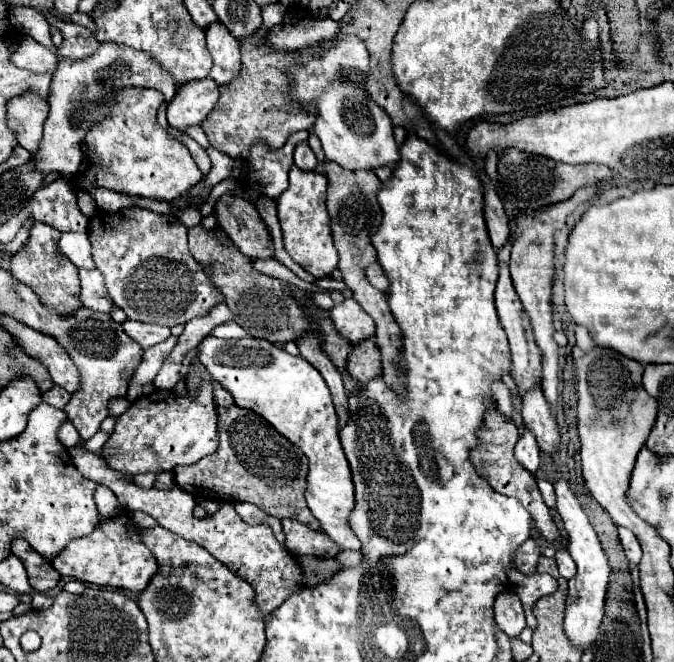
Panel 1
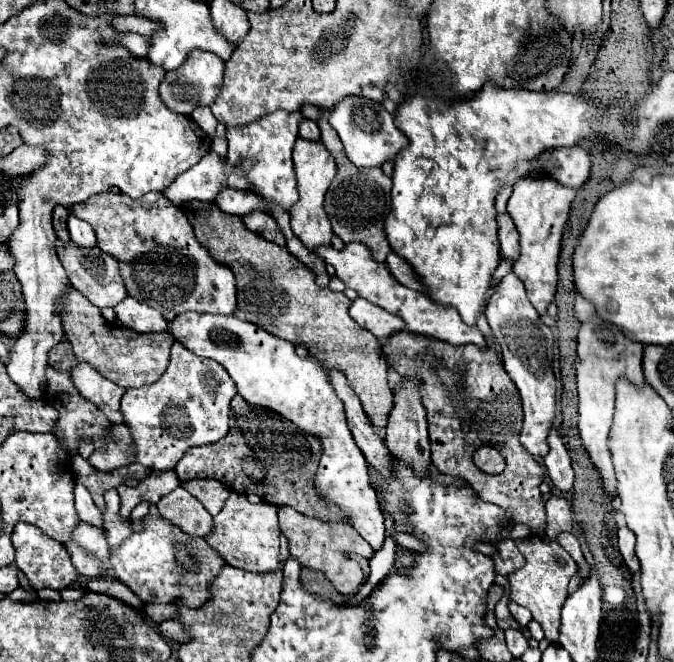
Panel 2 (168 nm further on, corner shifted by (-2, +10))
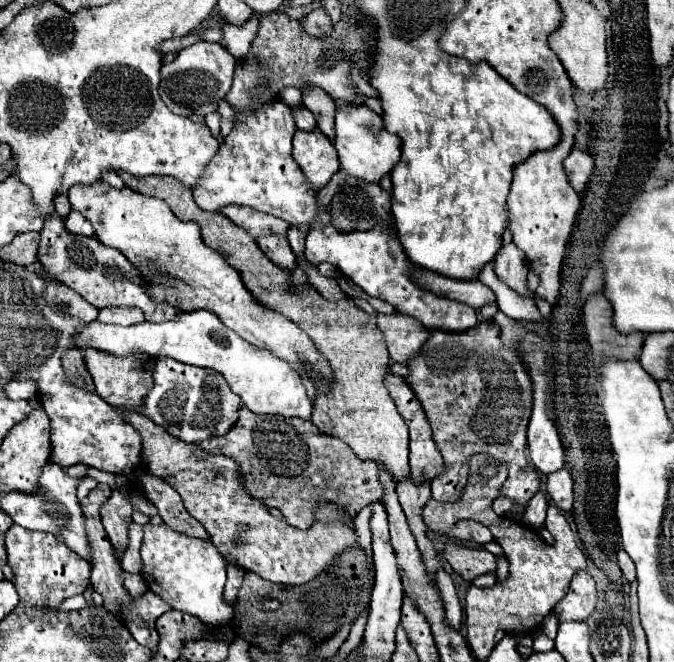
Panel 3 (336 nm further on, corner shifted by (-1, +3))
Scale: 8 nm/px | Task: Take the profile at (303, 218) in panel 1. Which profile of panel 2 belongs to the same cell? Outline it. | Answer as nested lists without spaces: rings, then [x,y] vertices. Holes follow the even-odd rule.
[[[299,137],[295,147],[293,147],[293,163],[295,163],[295,173],[297,173],[297,189],[299,189],[299,203],[295,205],[295,209],[291,209],[291,227],[295,231],[295,235],[303,241],[303,245],[307,249],[317,249],[319,245],[327,245],[331,243],[331,225],[327,221],[327,215],[323,211],[323,195],[329,187],[329,183],[333,181],[335,173],[337,173],[337,165],[333,155],[325,149],[325,145],[321,141],[309,141]]]

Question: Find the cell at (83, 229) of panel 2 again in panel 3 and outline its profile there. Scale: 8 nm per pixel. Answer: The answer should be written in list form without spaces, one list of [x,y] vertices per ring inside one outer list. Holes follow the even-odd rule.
[[[70,212],[68,218],[66,218],[66,228],[68,232],[72,234],[80,234],[80,236],[94,236],[94,230],[92,230],[92,224],[80,214],[80,212]]]

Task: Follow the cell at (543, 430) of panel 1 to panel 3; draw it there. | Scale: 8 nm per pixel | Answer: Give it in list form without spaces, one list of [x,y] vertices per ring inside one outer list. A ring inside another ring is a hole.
[[[560,468],[558,472],[548,474],[548,494],[552,498],[552,502],[560,508],[560,510],[570,510],[572,508],[572,476],[566,468]]]

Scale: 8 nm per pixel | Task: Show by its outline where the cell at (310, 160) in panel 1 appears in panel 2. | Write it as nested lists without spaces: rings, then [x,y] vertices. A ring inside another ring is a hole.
[[[303,119],[303,121],[299,123],[299,137],[311,139],[311,141],[319,139],[319,127],[317,127],[317,123],[311,121],[311,119]]]

